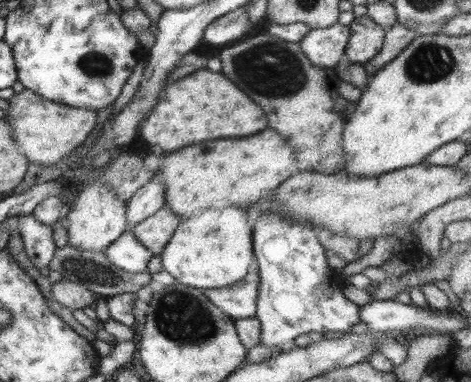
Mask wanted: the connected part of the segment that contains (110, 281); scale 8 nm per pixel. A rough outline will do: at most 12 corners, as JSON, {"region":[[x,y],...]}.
{"region":[[56,248],[49,270],[99,296],[155,285],[146,271],[122,271],[105,253]]}

